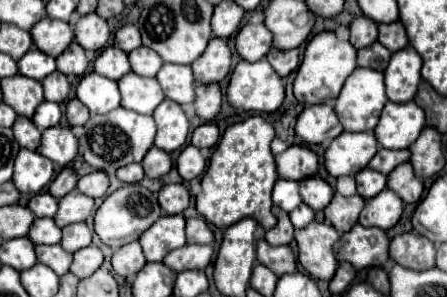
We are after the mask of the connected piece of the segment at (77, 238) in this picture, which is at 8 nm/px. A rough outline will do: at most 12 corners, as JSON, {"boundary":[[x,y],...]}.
{"boundary":[[85,222],[63,228],[61,246],[77,252],[91,244]]}

